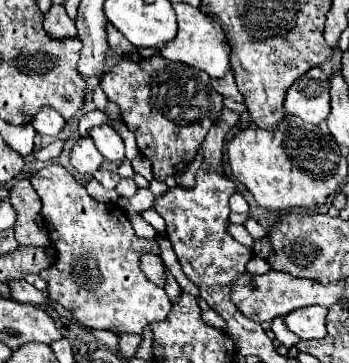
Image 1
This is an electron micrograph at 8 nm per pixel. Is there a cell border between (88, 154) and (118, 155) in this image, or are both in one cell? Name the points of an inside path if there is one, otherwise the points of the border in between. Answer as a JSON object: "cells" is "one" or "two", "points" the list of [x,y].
{"cells":"two","points":[[90,136],[94,140],[94,143],[96,144],[98,151],[104,156],[104,159],[106,161]]}

